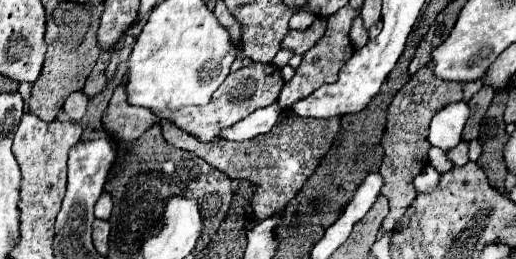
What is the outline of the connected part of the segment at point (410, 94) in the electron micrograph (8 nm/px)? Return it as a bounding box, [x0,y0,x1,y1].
[381,63,463,233]

